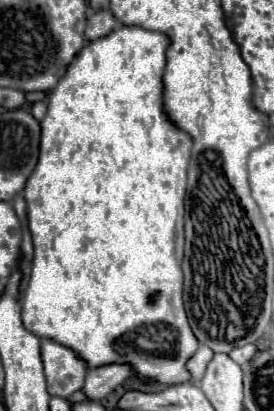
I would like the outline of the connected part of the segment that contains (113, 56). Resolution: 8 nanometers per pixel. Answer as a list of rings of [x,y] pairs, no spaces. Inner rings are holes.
[[[120,26],[120,28],[118,28],[118,30],[112,30],[112,32],[110,32],[110,34],[108,34],[108,36],[104,36],[104,38],[98,38],[98,40],[86,40],[86,36],[84,36],[84,38],[85,38],[85,45],[86,45],[86,46],[84,46],[84,48],[82,48],[82,50],[80,50],[80,54],[78,54],[78,56],[76,56],[76,58],[74,58],[74,62],[72,62],[72,64],[70,64],[70,66],[68,66],[68,70],[66,70],[66,74],[64,74],[64,76],[62,76],[62,78],[60,78],[60,82],[58,82],[58,84],[56,84],[56,88],[54,88],[54,90],[52,90],[52,92],[50,92],[50,110],[48,110],[48,112],[46,112],[46,116],[44,116],[44,120],[42,120],[42,122],[40,122],[40,128],[42,128],[42,134],[40,134],[40,156],[38,156],[38,164],[36,164],[36,168],[34,168],[34,172],[32,172],[32,174],[30,174],[30,178],[28,178],[28,180],[27,180],[27,182],[26,182],[26,186],[25,186],[25,187],[24,187],[24,190],[23,190],[23,192],[22,192],[22,195],[23,195],[23,197],[24,197],[24,198],[26,198],[26,205],[27,205],[27,220],[28,220],[28,224],[30,224],[30,233],[31,233],[31,237],[32,237],[32,242],[34,242],[34,260],[32,260],[32,265],[31,265],[31,272],[30,272],[30,277],[29,277],[29,280],[28,280],[28,288],[26,288],[26,292],[24,292],[24,298],[22,298],[22,322],[24,322],[24,326],[26,326],[26,330],[30,330],[30,332],[34,332],[34,334],[36,334],[36,336],[40,336],[40,338],[50,338],[50,340],[54,340],[54,342],[58,342],[58,344],[64,344],[64,346],[68,346],[68,348],[72,348],[72,350],[74,350],[74,352],[78,352],[78,354],[80,354],[80,358],[84,358],[84,360],[86,360],[86,364],[88,364],[88,368],[96,368],[96,366],[104,366],[104,364],[112,364],[112,362],[120,362],[120,364],[122,364],[122,362],[128,362],[128,364],[132,364],[132,368],[134,368],[134,372],[136,372],[136,374],[138,374],[138,376],[140,376],[140,378],[144,378],[144,380],[156,380],[156,382],[162,382],[162,384],[182,384],[182,382],[190,382],[190,374],[188,374],[188,372],[186,372],[186,368],[184,368],[184,364],[186,364],[186,360],[188,360],[188,358],[190,358],[190,356],[192,356],[192,354],[194,354],[194,352],[196,352],[196,348],[198,348],[198,340],[196,340],[196,338],[194,338],[194,334],[192,334],[192,330],[190,330],[190,328],[188,328],[188,318],[186,318],[186,312],[184,312],[184,304],[182,304],[182,258],[184,258],[184,194],[186,194],[186,170],[188,170],[188,162],[190,162],[190,152],[192,152],[192,144],[194,144],[194,142],[192,142],[192,138],[190,138],[190,136],[188,136],[188,134],[186,134],[186,132],[184,132],[184,130],[180,130],[180,128],[178,128],[178,126],[176,126],[176,124],[174,124],[174,122],[172,122],[172,120],[170,120],[170,116],[168,116],[168,114],[166,114],[166,112],[164,112],[164,102],[162,102],[162,98],[164,98],[164,82],[162,82],[162,74],[164,74],[164,68],[166,68],[166,48],[168,48],[168,46],[170,46],[170,38],[168,38],[168,36],[166,36],[166,34],[162,34],[162,32],[154,32],[154,30],[146,30],[146,28],[140,28],[140,26]]]

